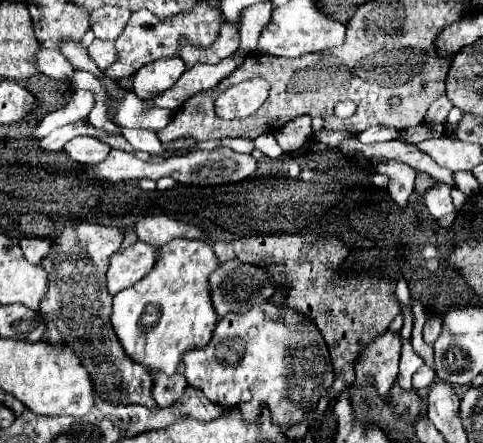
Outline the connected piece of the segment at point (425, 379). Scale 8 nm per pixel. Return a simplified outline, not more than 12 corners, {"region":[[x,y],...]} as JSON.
{"region":[[424,366],[412,378],[416,390],[424,390],[434,382],[434,372]]}

